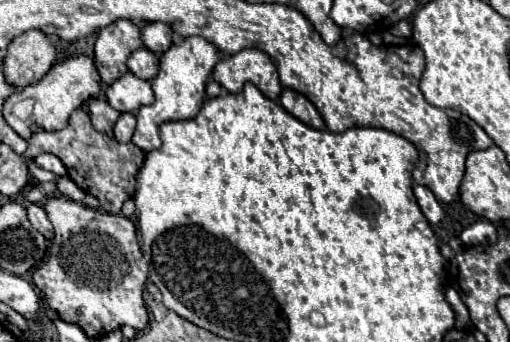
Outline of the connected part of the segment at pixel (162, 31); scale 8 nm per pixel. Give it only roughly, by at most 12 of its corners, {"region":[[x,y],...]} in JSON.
{"region":[[164,22],[142,28],[148,50],[162,54],[172,46],[172,28]]}

